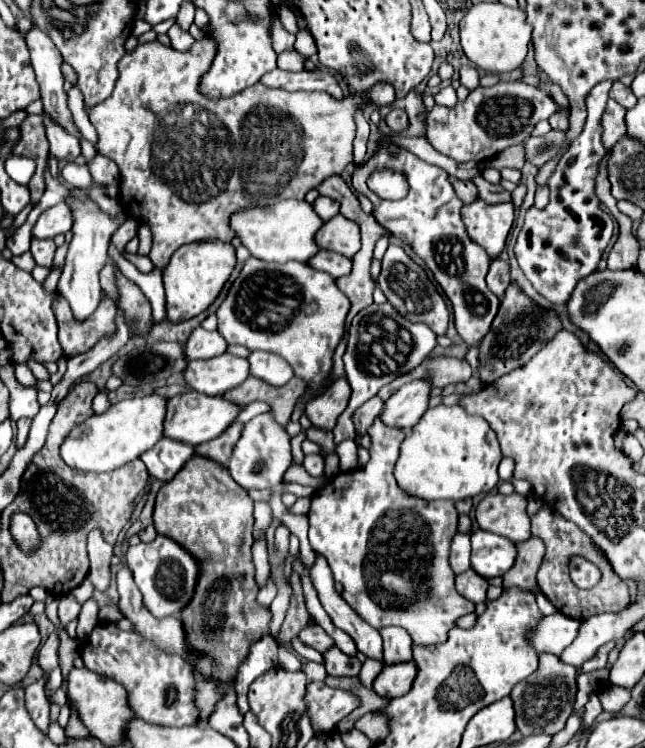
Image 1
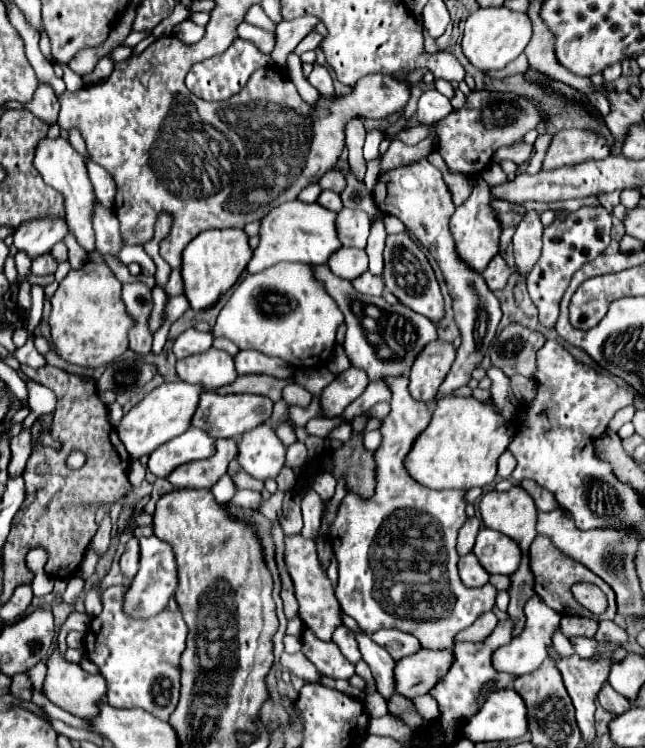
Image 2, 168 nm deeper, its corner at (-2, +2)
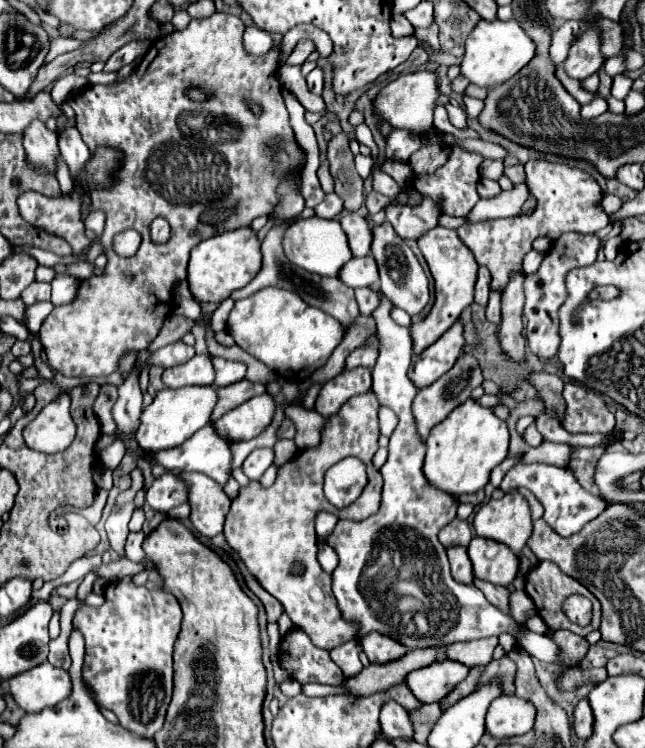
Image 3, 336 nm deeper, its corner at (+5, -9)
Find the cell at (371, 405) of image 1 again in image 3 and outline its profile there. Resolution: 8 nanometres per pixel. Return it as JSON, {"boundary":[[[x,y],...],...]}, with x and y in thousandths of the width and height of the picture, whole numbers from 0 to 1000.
{"boundary":[[[589,545],[589,551],[586,551],[586,559],[589,559],[589,578],[595,580],[595,583],[605,583],[608,580],[608,575],[614,572],[614,567],[617,567],[617,559],[614,559],[614,553],[605,548],[605,545]]]}

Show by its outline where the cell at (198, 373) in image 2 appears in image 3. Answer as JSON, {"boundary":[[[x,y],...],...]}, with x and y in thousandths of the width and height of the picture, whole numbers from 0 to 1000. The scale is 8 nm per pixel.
{"boundary":[[[326,473],[301,476],[288,487],[260,492],[251,500],[251,511],[260,519],[332,516],[332,505],[335,505],[335,495],[329,492],[329,476]]]}

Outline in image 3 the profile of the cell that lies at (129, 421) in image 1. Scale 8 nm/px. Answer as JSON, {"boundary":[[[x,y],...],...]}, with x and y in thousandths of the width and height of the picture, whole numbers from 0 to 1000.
{"boundary":[[[285,516],[285,519],[257,519],[242,527],[239,537],[220,548],[217,570],[211,575],[211,591],[223,604],[248,604],[257,599],[279,596],[304,575],[326,564],[329,545],[335,540],[335,521],[319,516]]]}

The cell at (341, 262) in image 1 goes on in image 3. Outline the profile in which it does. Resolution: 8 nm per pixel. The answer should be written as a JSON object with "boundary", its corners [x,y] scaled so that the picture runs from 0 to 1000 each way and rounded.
{"boundary":[[[564,342],[564,345],[546,345],[540,348],[540,353],[533,353],[533,358],[527,361],[524,369],[533,380],[540,380],[543,385],[558,385],[558,382],[586,382],[586,361],[583,361],[583,350],[577,342]]]}

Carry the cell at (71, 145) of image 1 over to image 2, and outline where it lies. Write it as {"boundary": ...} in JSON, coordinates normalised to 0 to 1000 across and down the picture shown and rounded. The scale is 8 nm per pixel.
{"boundary":[[[60,111],[54,119],[54,127],[45,138],[29,138],[26,135],[14,135],[3,140],[9,147],[36,147],[42,146],[57,154],[60,159],[73,162],[76,167],[82,167],[88,162],[91,154],[91,138],[88,138],[88,127],[82,124],[79,114],[73,111]]]}

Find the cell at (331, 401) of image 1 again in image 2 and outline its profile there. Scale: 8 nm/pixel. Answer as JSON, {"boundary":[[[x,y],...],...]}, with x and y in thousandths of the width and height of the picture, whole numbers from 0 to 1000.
{"boundary":[[[544,491],[526,499],[513,509],[513,515],[507,515],[507,520],[501,520],[498,525],[498,552],[504,557],[526,557],[526,552],[544,536],[550,536],[569,515],[572,515],[572,504],[557,491]]]}

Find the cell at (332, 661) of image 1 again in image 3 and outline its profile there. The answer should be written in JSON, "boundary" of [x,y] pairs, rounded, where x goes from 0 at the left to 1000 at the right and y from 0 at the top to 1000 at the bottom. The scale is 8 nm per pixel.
{"boundary":[[[456,840],[447,850],[437,853],[434,888],[465,914],[493,912],[524,917],[533,912],[533,901],[515,885],[512,872],[490,866],[465,840]]]}

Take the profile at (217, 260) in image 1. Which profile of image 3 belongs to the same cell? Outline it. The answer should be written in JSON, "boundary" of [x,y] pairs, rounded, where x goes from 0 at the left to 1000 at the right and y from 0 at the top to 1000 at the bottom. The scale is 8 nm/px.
{"boundary":[[[369,305],[360,310],[347,310],[310,324],[295,337],[291,350],[291,385],[298,398],[307,404],[344,404],[350,401],[366,385],[381,382],[403,361],[406,340],[403,324],[391,305]]]}

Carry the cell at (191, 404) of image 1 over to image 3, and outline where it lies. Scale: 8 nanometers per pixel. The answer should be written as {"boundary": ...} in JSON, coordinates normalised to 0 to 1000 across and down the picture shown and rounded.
{"boundary":[[[406,527],[357,548],[341,561],[329,564],[329,570],[335,572],[335,580],[353,586],[353,591],[391,588],[422,564],[425,545],[422,529]]]}

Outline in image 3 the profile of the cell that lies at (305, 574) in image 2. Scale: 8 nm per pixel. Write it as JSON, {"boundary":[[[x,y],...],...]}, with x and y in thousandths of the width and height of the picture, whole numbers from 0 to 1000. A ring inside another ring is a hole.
{"boundary":[[[567,524],[561,529],[552,529],[546,535],[540,535],[527,551],[515,559],[509,559],[505,572],[499,578],[499,591],[490,599],[474,599],[471,604],[465,604],[462,610],[456,610],[450,618],[443,618],[434,628],[431,628],[431,639],[425,644],[425,650],[419,652],[406,652],[400,644],[388,644],[381,652],[372,652],[369,666],[360,671],[360,679],[353,684],[350,693],[350,703],[347,703],[347,714],[353,727],[372,741],[372,746],[378,749],[378,754],[384,757],[384,762],[400,773],[400,778],[428,799],[434,802],[434,807],[440,810],[443,821],[450,824],[450,829],[456,832],[456,837],[471,840],[471,845],[481,850],[481,856],[502,869],[515,869],[540,856],[552,853],[555,840],[540,834],[536,829],[530,829],[521,799],[515,794],[515,773],[509,765],[499,762],[499,757],[490,749],[490,711],[487,711],[487,690],[493,682],[505,682],[515,684],[521,690],[530,693],[543,693],[543,695],[564,695],[574,690],[574,684],[583,684],[583,679],[589,676],[589,655],[592,655],[592,636],[589,631],[580,626],[577,620],[577,610],[586,602],[586,535],[580,529],[580,524]],[[536,610],[552,610],[564,620],[567,620],[567,631],[571,631],[571,652],[567,660],[558,663],[549,674],[543,674],[540,679],[521,679],[515,676],[505,663],[502,663],[502,634],[512,623],[518,623],[521,618],[527,618]]]}

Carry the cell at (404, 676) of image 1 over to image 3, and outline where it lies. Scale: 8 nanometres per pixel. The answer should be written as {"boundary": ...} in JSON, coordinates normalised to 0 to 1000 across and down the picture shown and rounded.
{"boundary":[[[685,882],[633,901],[626,914],[636,920],[636,925],[642,925],[645,936],[654,941],[670,941],[682,939],[710,912],[722,906],[722,901],[726,890],[704,882]]]}

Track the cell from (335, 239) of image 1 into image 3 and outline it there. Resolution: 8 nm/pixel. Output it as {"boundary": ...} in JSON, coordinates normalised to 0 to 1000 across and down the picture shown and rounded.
{"boundary":[[[530,286],[527,299],[540,316],[540,329],[546,334],[546,342],[558,345],[574,337],[574,324],[577,324],[577,310],[571,307],[571,299],[561,289],[555,286]]]}

